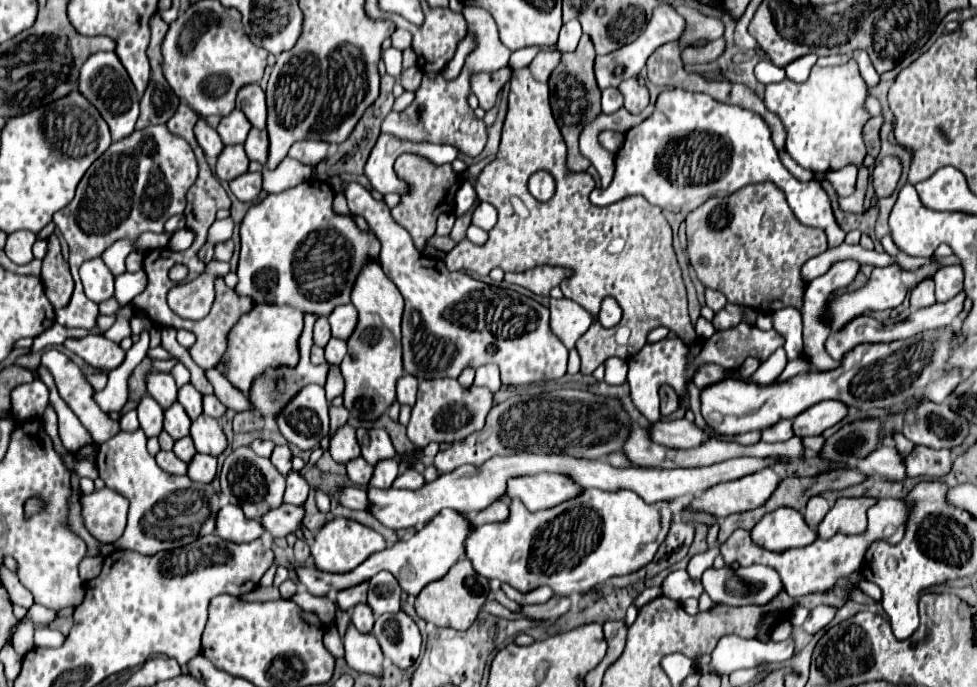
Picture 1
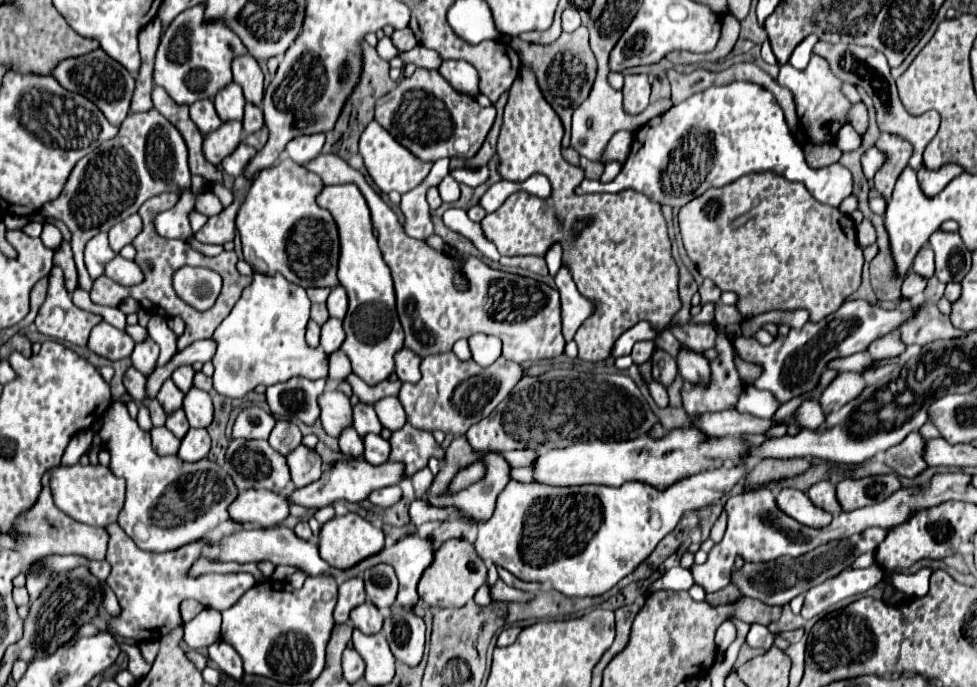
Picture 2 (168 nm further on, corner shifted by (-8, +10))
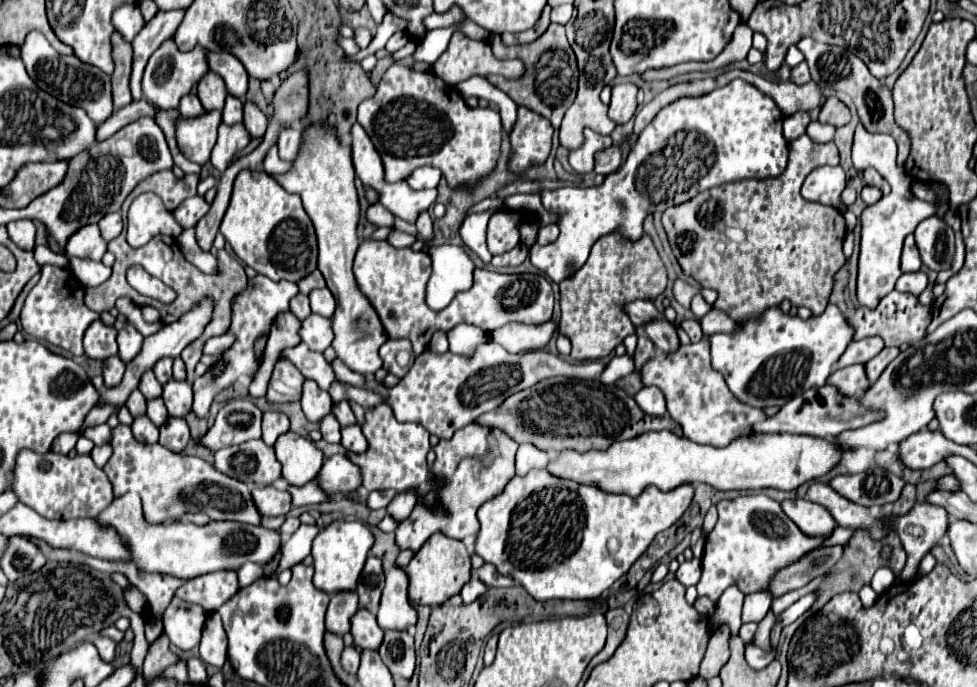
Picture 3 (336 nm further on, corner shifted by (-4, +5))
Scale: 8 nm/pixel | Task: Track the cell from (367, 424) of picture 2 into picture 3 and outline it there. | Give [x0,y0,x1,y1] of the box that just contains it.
[333,401,357,427]

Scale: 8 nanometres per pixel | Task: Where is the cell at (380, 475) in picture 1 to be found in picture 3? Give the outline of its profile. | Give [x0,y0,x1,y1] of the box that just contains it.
[341,425,367,453]

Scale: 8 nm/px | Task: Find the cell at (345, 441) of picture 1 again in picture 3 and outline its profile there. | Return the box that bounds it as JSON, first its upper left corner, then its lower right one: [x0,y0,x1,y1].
[299,379,333,423]

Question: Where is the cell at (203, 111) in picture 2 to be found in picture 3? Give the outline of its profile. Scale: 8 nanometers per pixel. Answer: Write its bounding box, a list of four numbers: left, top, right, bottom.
[179,93,203,117]

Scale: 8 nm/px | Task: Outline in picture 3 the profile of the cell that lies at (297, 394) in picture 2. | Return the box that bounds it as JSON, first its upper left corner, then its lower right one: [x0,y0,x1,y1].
[267,355,301,403]

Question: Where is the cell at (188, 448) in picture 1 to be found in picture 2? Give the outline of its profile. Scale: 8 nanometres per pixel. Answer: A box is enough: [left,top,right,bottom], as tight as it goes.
[165,410,189,440]

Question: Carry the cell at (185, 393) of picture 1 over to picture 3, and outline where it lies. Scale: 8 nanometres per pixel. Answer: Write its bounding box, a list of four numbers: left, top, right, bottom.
[153,357,173,383]

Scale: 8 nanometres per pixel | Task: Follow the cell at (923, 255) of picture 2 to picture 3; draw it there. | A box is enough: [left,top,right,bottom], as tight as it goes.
[901,235,923,273]

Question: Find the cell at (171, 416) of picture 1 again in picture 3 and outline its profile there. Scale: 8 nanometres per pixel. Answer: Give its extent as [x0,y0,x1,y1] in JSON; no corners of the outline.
[139,371,161,399]

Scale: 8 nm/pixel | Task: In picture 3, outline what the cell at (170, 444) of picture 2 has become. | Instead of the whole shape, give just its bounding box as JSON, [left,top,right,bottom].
[131,415,159,443]

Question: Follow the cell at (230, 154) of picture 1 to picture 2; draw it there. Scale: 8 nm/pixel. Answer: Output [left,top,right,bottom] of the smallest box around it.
[205,122,243,166]

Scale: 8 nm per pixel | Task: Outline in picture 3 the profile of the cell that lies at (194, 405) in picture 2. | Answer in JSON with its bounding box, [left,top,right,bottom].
[163,381,193,417]

